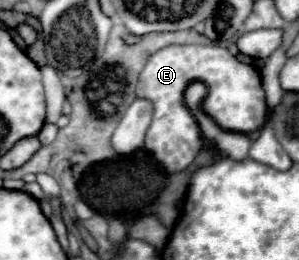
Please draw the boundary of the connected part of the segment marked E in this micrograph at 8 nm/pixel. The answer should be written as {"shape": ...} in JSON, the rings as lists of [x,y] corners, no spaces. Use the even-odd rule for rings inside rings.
{"shape":[[[169,45],[149,57],[145,69],[137,81],[137,97],[145,97],[153,105],[153,121],[145,137],[145,149],[171,173],[187,169],[201,147],[205,145],[199,137],[197,123],[183,103],[183,91],[191,81],[203,81],[209,89],[205,97],[205,111],[217,125],[225,131],[253,133],[263,127],[267,105],[261,87],[259,73],[241,63],[225,47],[205,47],[205,45]]]}

